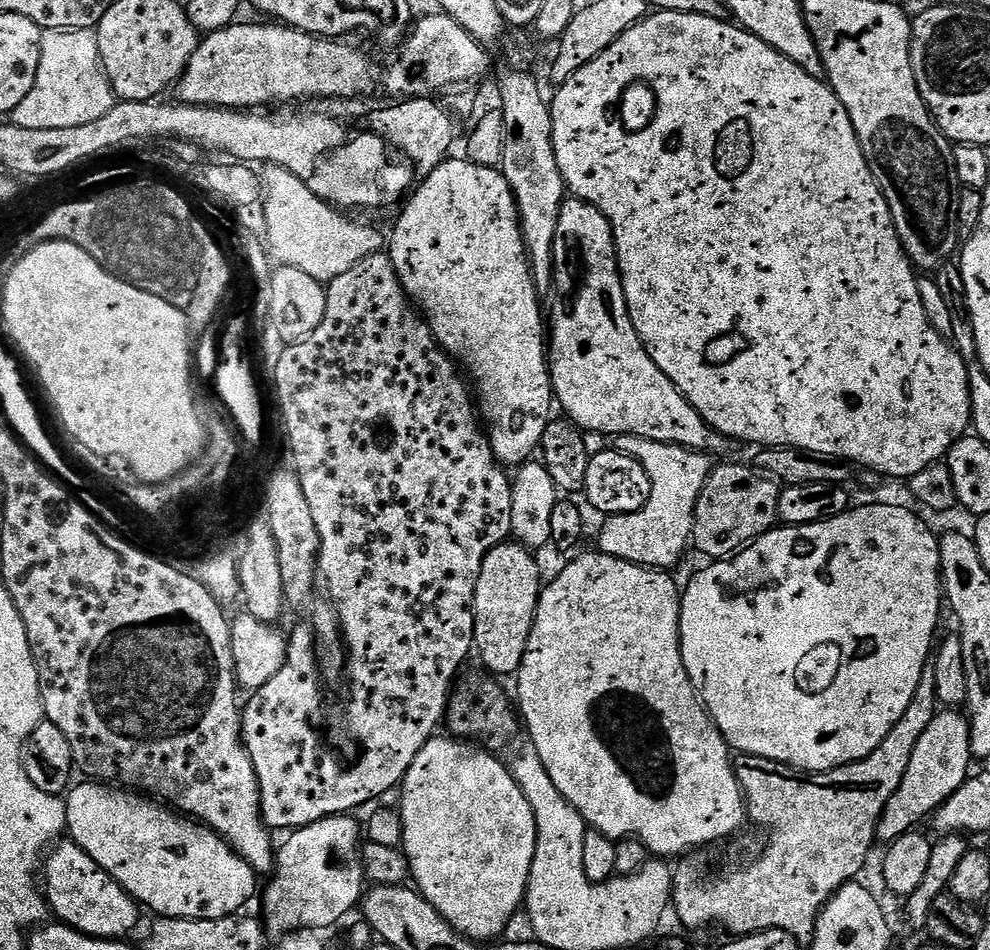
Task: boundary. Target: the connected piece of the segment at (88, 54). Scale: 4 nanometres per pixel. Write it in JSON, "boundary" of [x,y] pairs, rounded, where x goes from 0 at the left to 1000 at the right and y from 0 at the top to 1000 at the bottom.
{"boundary":[[[92,29],[48,32],[40,40],[40,64],[34,91],[30,91],[30,99],[26,99],[22,107],[18,107],[18,112],[10,120],[10,126],[18,133],[26,133],[26,137],[67,137],[67,133],[84,133],[87,128],[103,124],[103,120],[107,120],[114,108],[113,93],[101,69],[96,33]]]}

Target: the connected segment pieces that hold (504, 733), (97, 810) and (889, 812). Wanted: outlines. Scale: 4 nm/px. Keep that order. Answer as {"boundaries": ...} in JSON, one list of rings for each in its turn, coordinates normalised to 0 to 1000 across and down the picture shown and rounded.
{"boundaries":[[[[488,709],[488,711],[489,712],[475,713],[473,716],[474,719],[472,721],[469,720],[466,722],[466,724],[464,721],[464,723],[462,723],[460,725],[460,727],[457,728],[455,736],[453,738],[452,746],[451,746],[451,766],[452,766],[452,762],[453,762],[454,768],[457,769],[454,772],[456,772],[456,774],[458,776],[464,777],[470,781],[480,781],[482,784],[488,785],[490,788],[492,788],[492,791],[494,791],[498,794],[501,794],[501,793],[504,793],[504,791],[503,791],[504,787],[511,786],[512,783],[515,782],[516,779],[520,777],[521,769],[523,769],[523,768],[526,769],[527,762],[526,762],[526,759],[523,757],[523,749],[522,749],[522,746],[519,744],[518,738],[515,736],[515,733],[514,733],[515,738],[513,738],[513,733],[511,729],[509,729],[508,722],[505,721],[508,719],[506,719],[506,717],[504,715],[498,714],[496,711],[493,711],[493,709]]],[[[109,823],[84,824],[81,826],[78,824],[76,827],[70,828],[67,835],[68,879],[71,881],[72,887],[79,889],[83,895],[87,895],[87,899],[91,899],[91,903],[95,903],[95,907],[99,907],[99,912],[103,912],[103,916],[107,916],[107,920],[111,920],[117,925],[133,942],[133,946],[137,948],[138,953],[144,954],[146,957],[149,955],[152,959],[158,960],[154,962],[159,965],[171,964],[172,966],[188,966],[189,968],[219,968],[220,966],[239,963],[245,957],[242,955],[258,941],[261,919],[209,867],[203,867],[189,858],[179,857],[177,854],[163,848],[157,841],[124,827],[114,827]]],[[[967,746],[948,748],[924,782],[911,823],[907,832],[899,836],[899,844],[895,844],[891,853],[885,871],[886,885],[906,884],[911,878],[929,869],[933,862],[934,866],[975,824],[983,798],[977,753]]]]}

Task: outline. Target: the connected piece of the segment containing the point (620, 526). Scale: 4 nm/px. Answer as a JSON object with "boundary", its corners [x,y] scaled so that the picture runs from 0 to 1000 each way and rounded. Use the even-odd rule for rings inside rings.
{"boundary":[[[643,459],[621,460],[620,472],[623,476],[640,481],[653,495],[657,511],[655,527],[648,537],[628,541],[627,543],[615,543],[609,548],[611,552],[606,556],[605,580],[614,585],[622,585],[626,589],[631,589],[637,594],[646,594],[649,598],[679,600],[679,597],[686,592],[687,584],[694,577],[697,577],[703,529],[709,520],[709,512],[713,512],[715,500],[719,498],[720,481],[709,476],[699,476],[696,472],[690,472],[684,467],[670,467],[660,463],[649,463]]]}

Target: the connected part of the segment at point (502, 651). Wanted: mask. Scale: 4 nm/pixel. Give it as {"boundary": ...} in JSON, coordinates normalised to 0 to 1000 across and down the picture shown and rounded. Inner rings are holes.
{"boundary":[[[510,571],[501,574],[491,583],[487,592],[487,600],[483,604],[483,617],[479,625],[477,641],[479,642],[479,686],[490,699],[492,706],[501,714],[520,713],[527,701],[527,693],[531,688],[531,676],[535,676],[535,663],[539,659],[539,651],[543,642],[543,634],[547,622],[547,612],[543,596],[540,595],[538,582],[524,571]]]}

